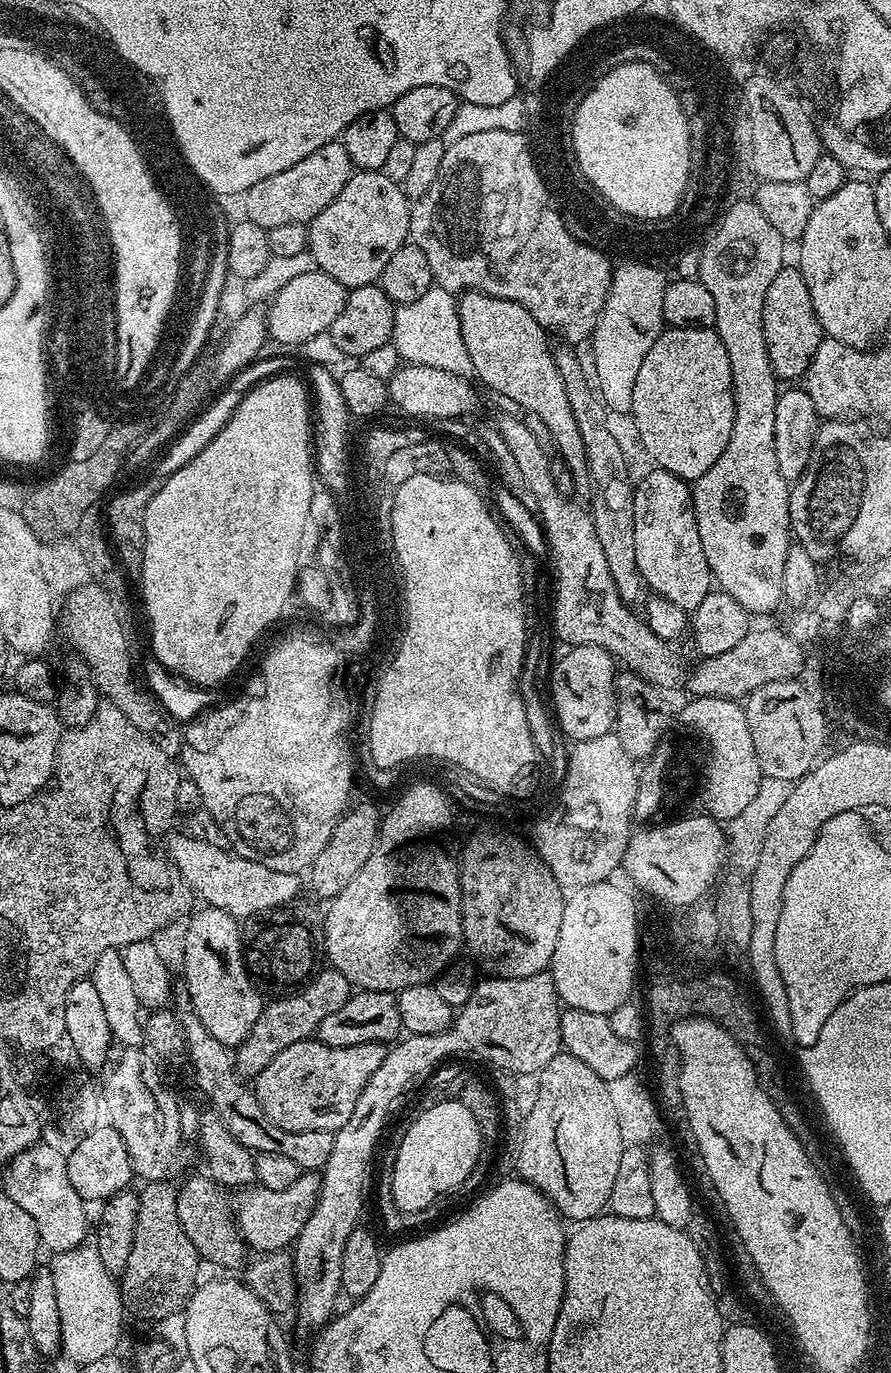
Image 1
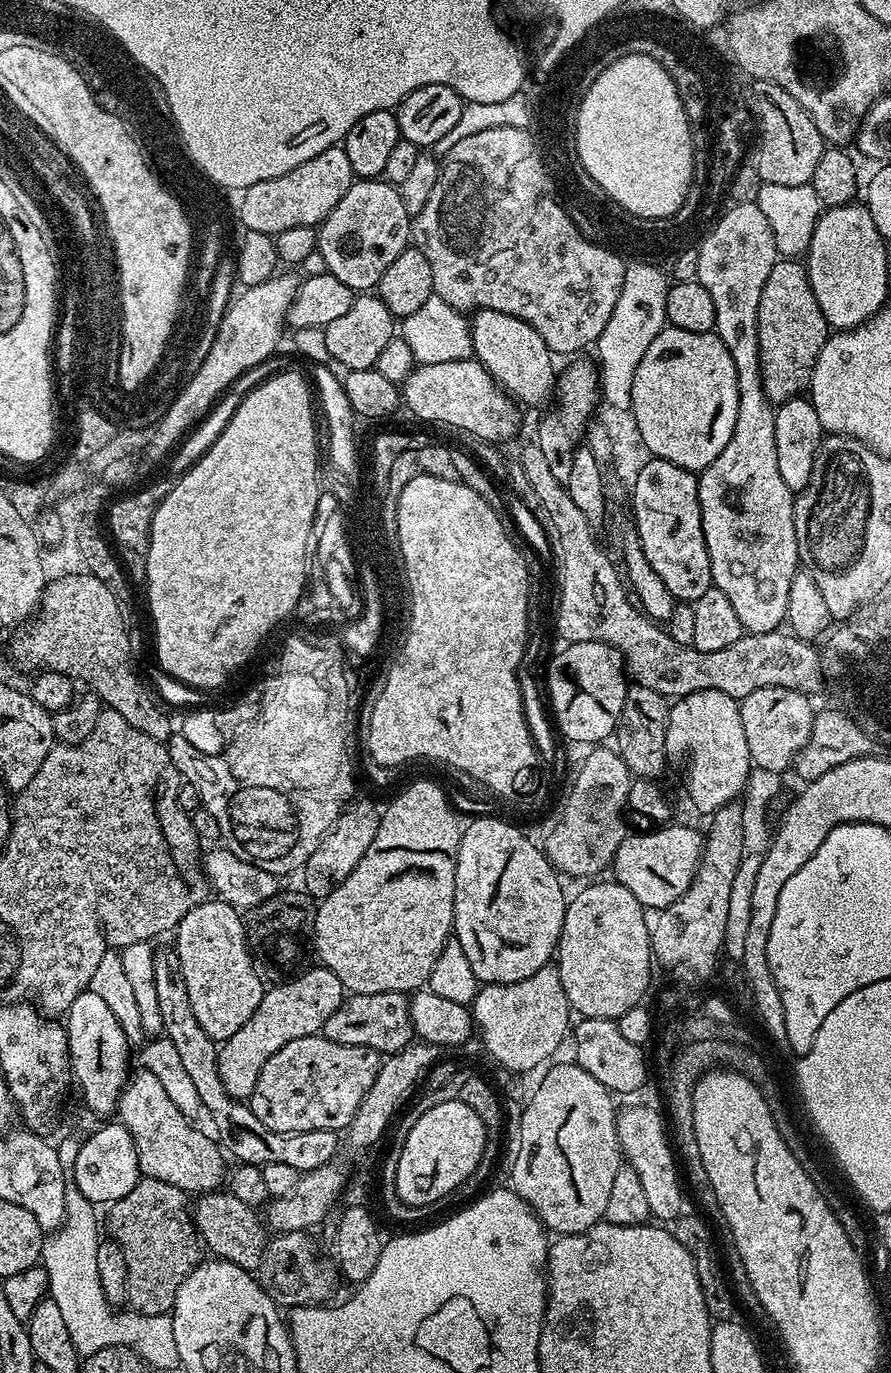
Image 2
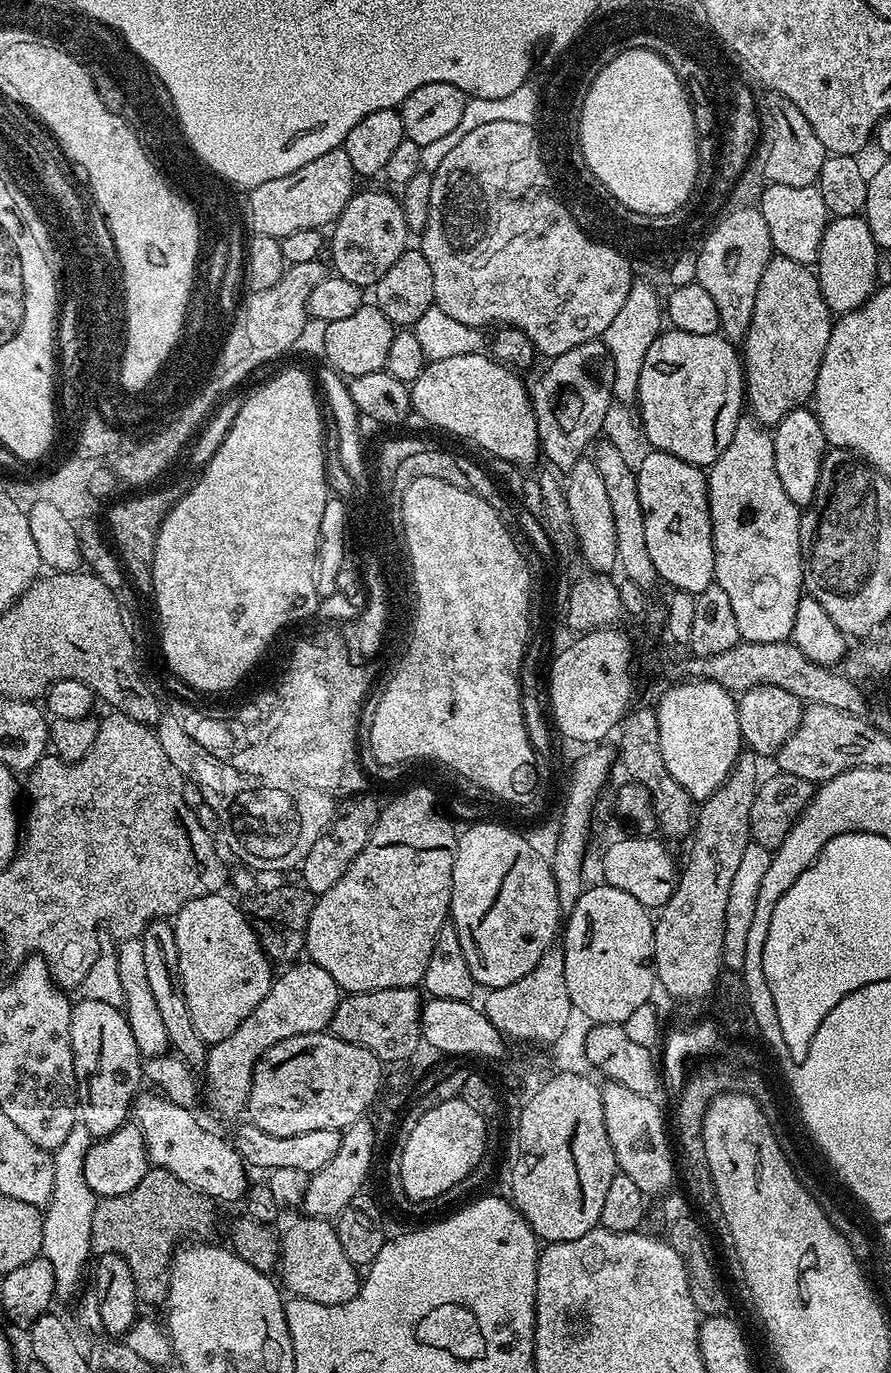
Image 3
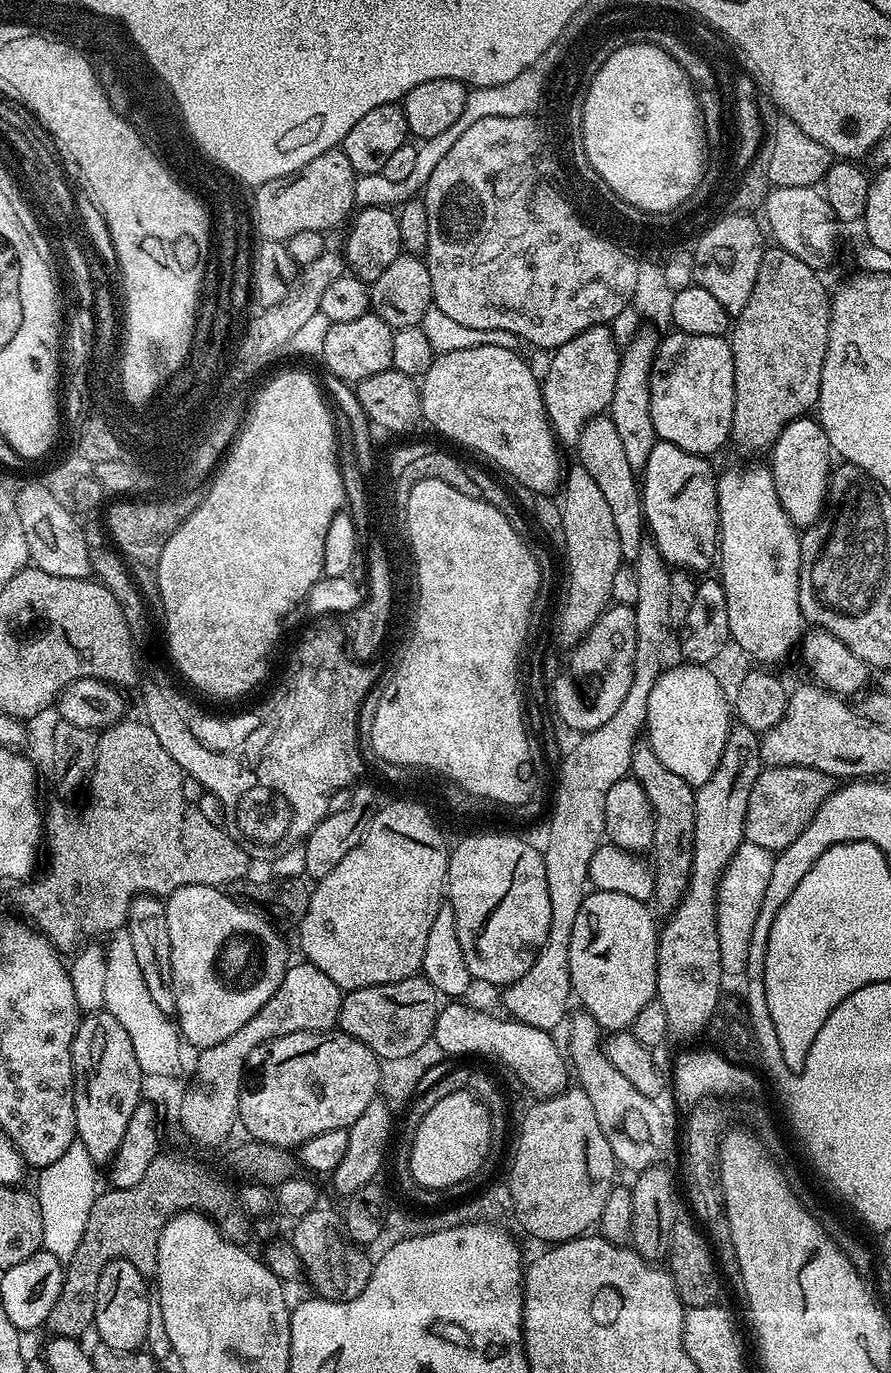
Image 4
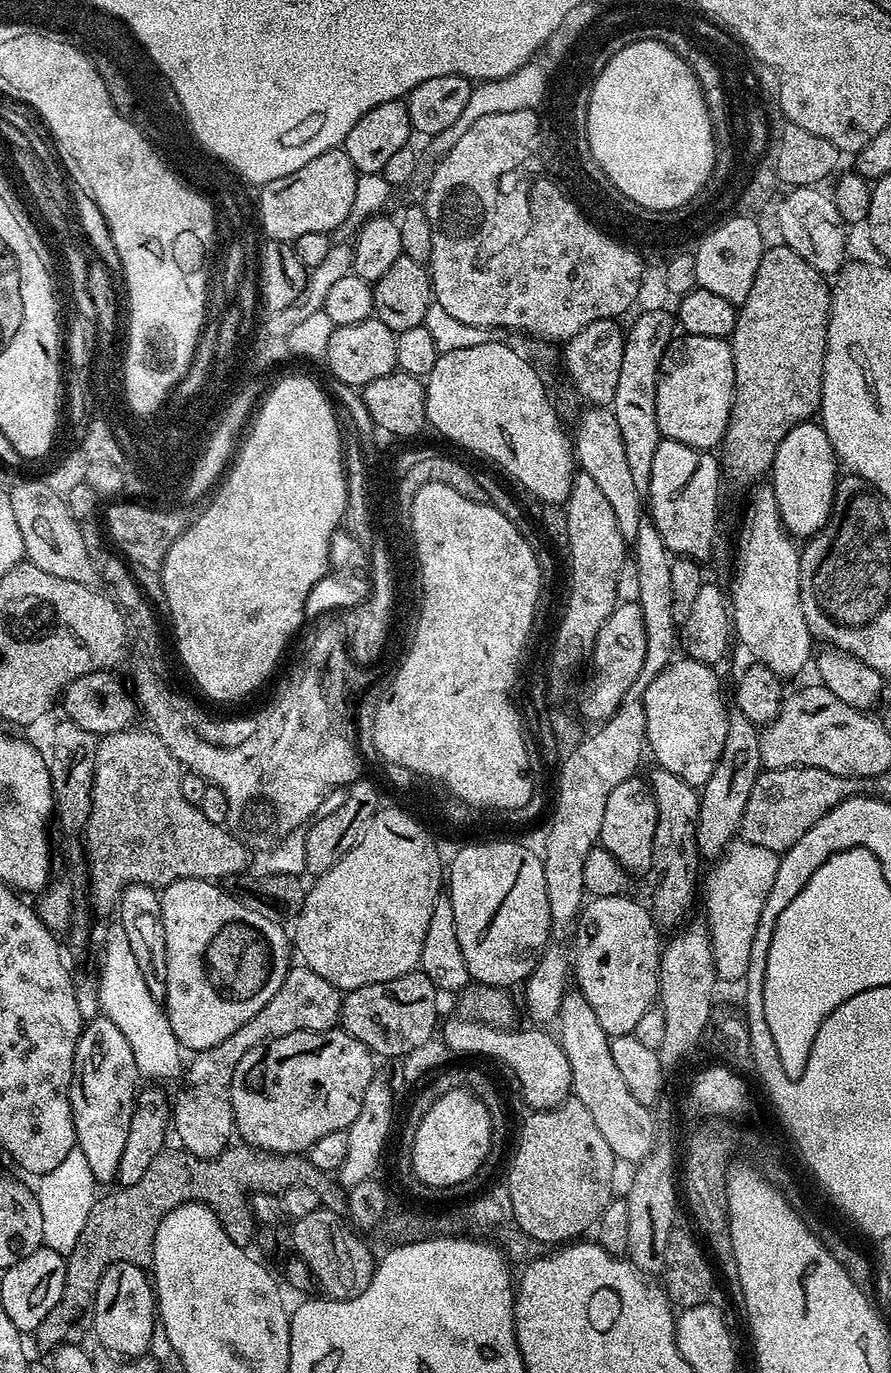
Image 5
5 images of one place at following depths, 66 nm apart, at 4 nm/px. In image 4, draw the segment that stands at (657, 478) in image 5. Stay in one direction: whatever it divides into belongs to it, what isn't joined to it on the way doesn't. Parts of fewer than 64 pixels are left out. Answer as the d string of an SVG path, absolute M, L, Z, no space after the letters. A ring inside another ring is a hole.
M657 440L654 450L650 450L650 458L646 458L646 466L642 473L642 495L644 497L644 518L651 543L662 554L667 564L676 570L687 570L689 573L704 572L715 565L718 560L718 541L720 539L720 519L718 518L718 479L717 469L712 469L713 461L707 456L690 454L686 450L678 450L665 440Z

